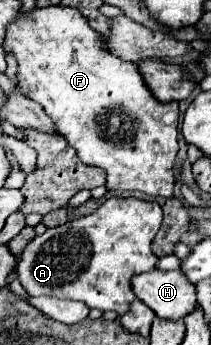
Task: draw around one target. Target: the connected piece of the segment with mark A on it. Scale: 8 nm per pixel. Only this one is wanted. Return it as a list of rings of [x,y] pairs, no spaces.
[[[110,198],[94,214],[74,218],[62,226],[48,228],[42,236],[36,236],[20,254],[16,276],[30,296],[72,298],[84,302],[88,308],[98,308],[102,312],[114,310],[118,316],[122,316],[126,314],[126,310],[130,310],[130,302],[136,298],[130,286],[132,276],[156,270],[158,258],[152,254],[150,244],[160,224],[162,208],[158,204],[144,202],[138,198]]]

